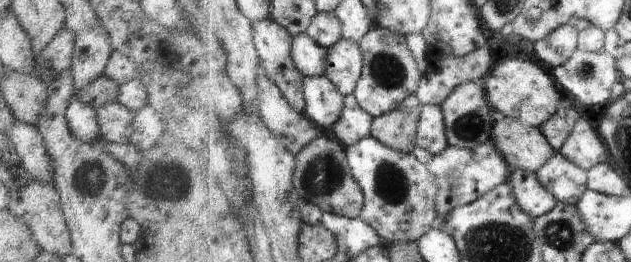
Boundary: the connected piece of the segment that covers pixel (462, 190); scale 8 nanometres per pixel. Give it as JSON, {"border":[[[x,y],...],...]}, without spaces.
{"border":[[[494,141],[487,142],[476,150],[451,145],[445,153],[435,155],[427,164],[439,186],[437,228],[445,231],[449,226],[450,214],[455,209],[471,205],[495,188],[509,182],[509,165],[495,144]]]}

